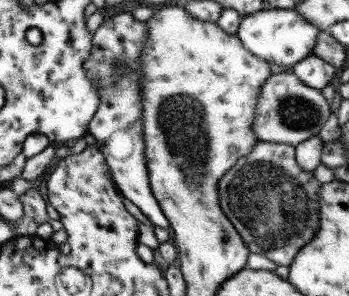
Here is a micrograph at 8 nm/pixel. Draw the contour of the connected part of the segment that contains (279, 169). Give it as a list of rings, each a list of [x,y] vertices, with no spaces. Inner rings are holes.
[[[261,142],[253,153],[237,162],[219,184],[220,201],[225,214],[234,222],[244,241],[255,254],[262,254],[277,265],[290,267],[298,252],[317,237],[321,226],[322,183],[311,170],[303,170],[296,158],[295,146],[279,142]],[[301,184],[314,184],[318,190],[318,211],[309,210],[307,191]]]

